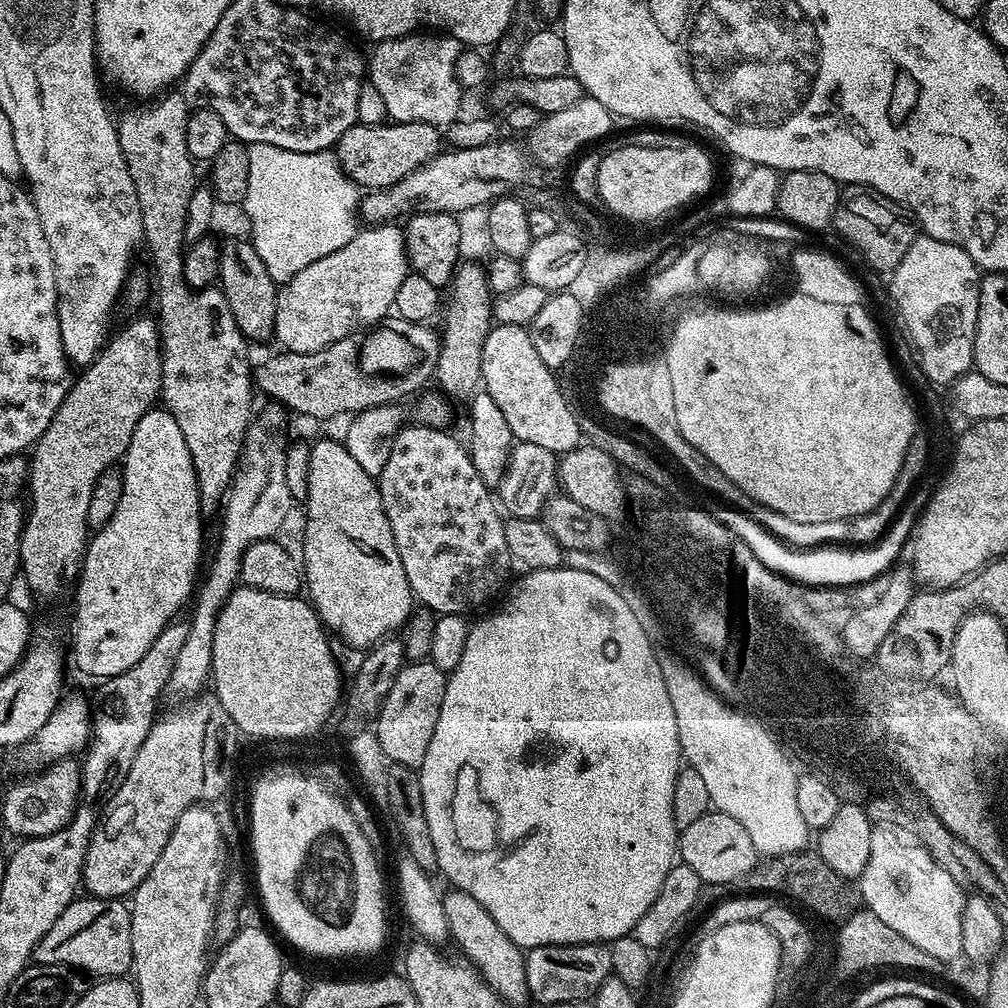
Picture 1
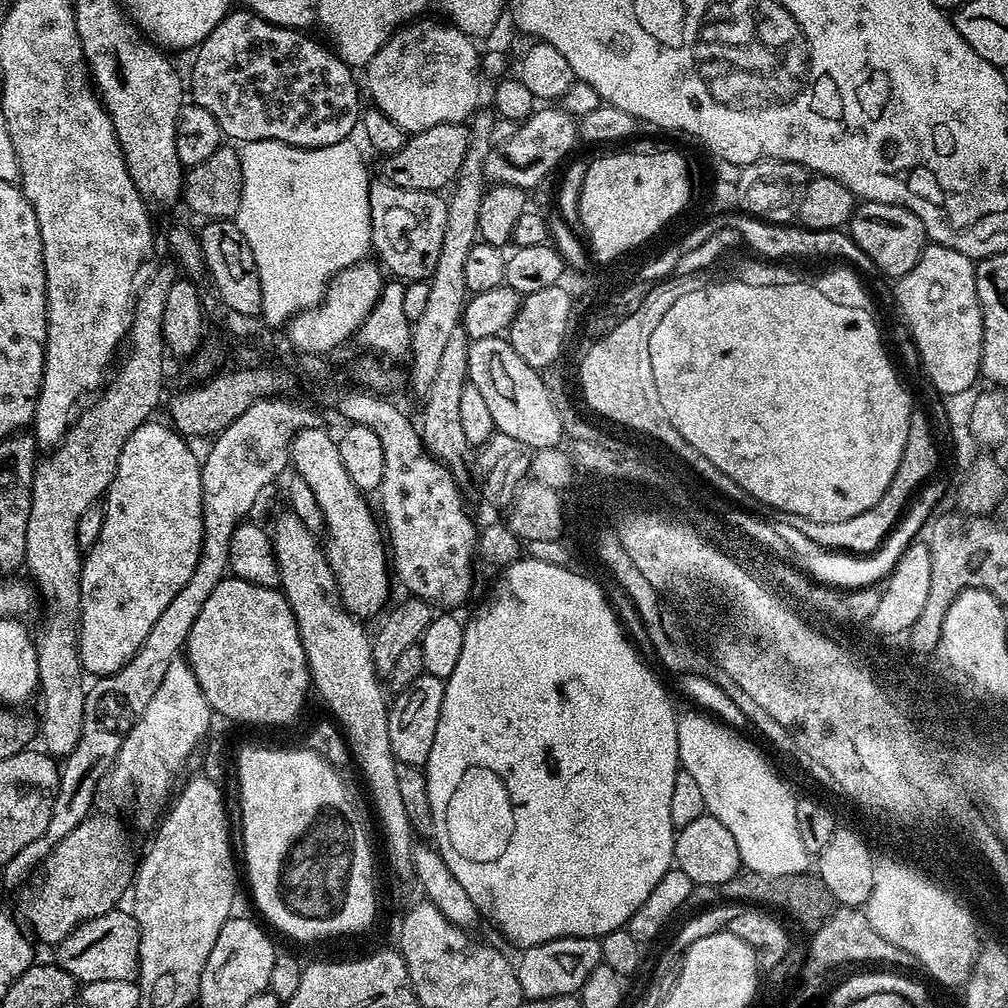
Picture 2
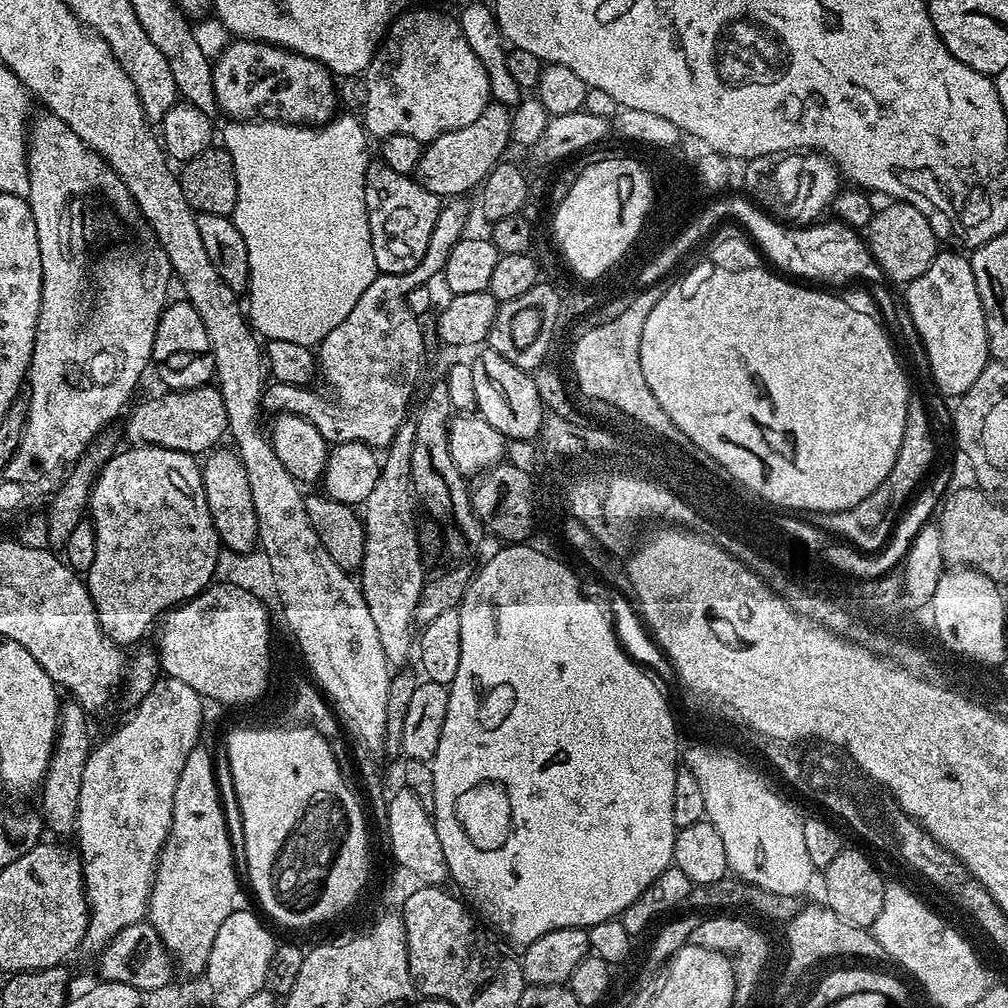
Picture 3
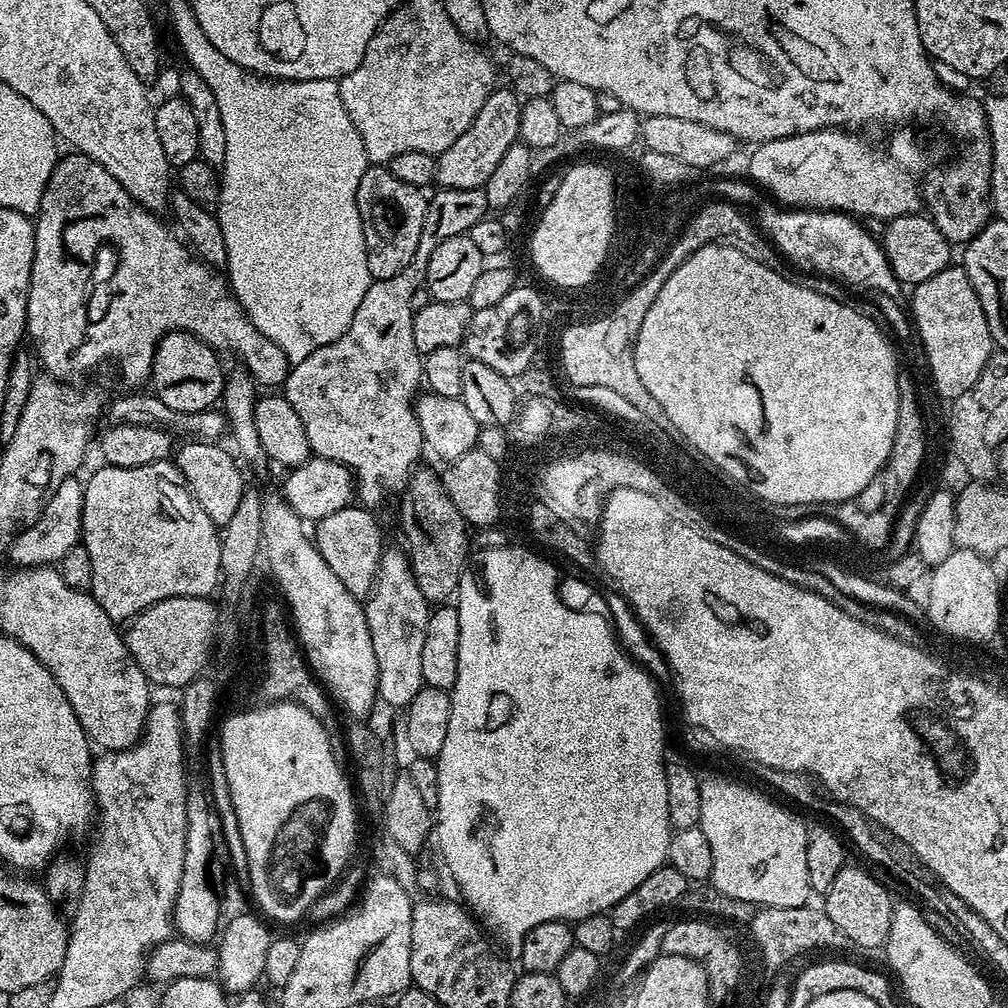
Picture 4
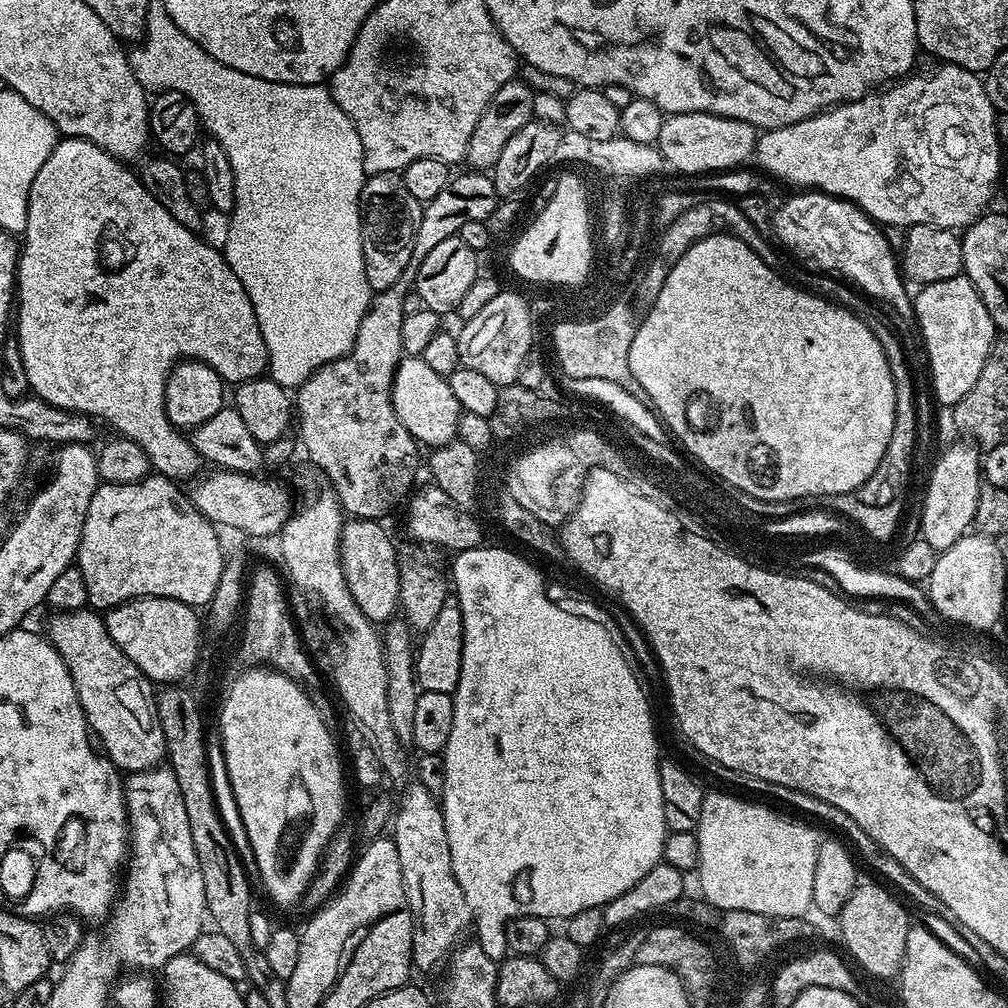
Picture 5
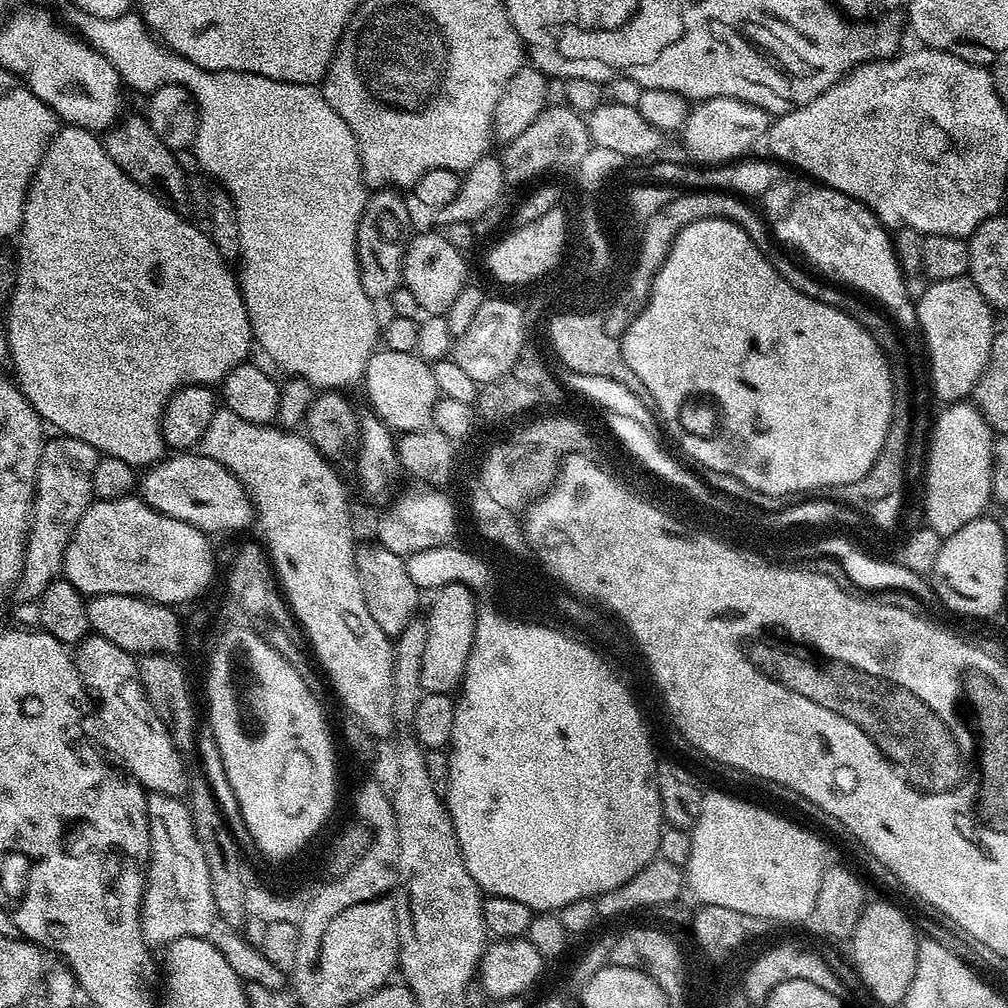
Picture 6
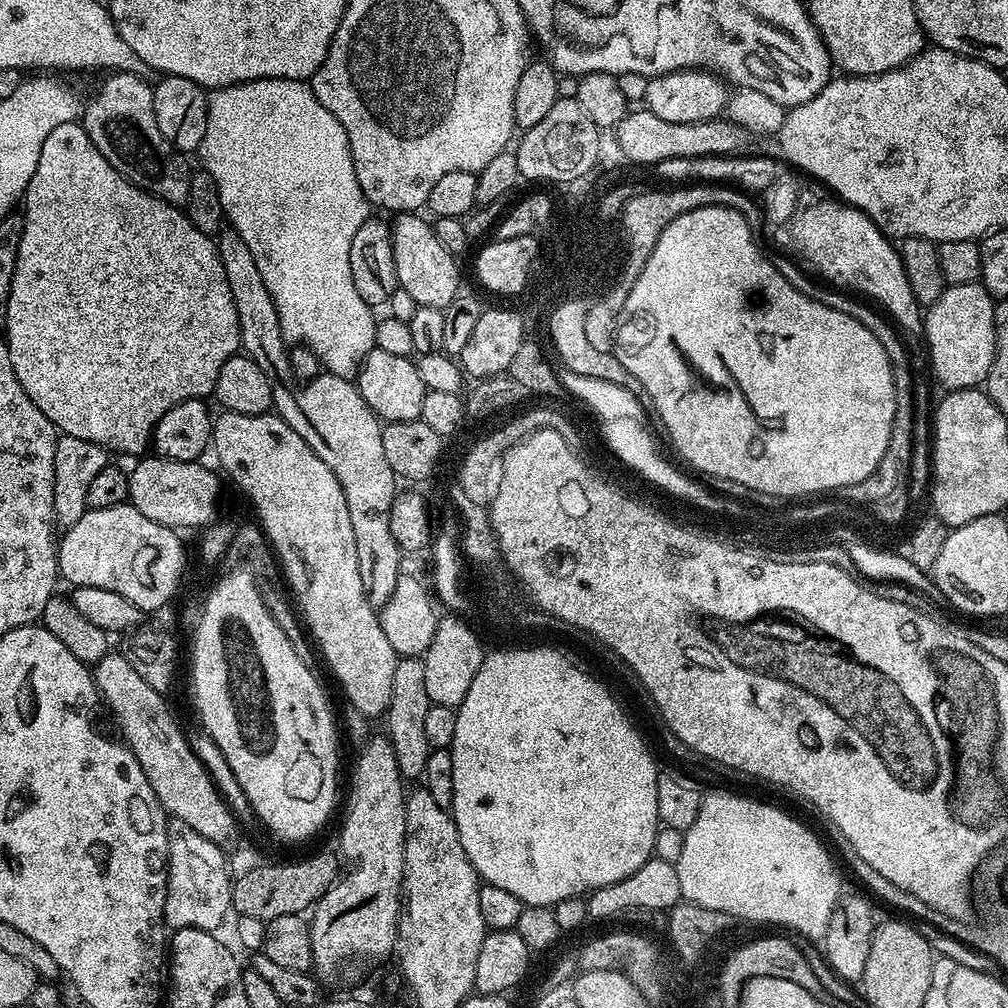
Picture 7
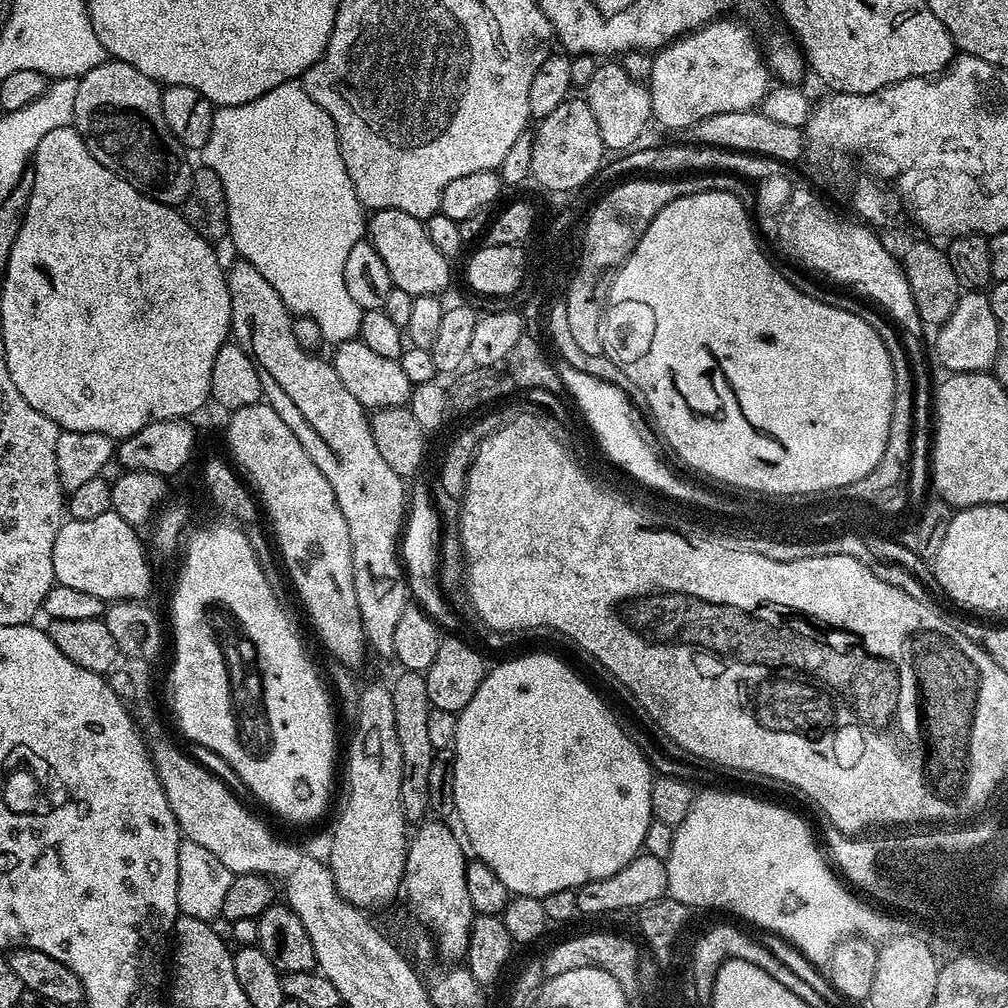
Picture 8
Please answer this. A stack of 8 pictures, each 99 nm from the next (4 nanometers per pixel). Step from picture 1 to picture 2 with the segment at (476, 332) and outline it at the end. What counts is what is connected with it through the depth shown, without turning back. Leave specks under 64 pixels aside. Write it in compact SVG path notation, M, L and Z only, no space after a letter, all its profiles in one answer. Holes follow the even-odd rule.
M457 330L446 341L434 382L430 382L430 390L423 397L424 413L421 414L420 420L418 418L418 429L427 451L447 467L460 482L464 482L468 476L468 468L464 465L464 459L470 452L470 446L466 442L466 433L462 431L460 420L462 390L470 382L468 378L469 343L468 336L462 330Z

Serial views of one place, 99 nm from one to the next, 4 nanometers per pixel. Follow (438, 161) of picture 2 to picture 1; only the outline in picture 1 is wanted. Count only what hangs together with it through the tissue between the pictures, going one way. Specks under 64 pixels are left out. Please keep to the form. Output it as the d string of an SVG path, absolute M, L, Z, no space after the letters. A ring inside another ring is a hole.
M357 122L346 130L334 145L334 155L340 162L344 175L364 190L392 188L394 182L406 178L410 170L418 170L430 158L442 151L442 132L435 124L426 122L385 122L383 124L362 124Z

